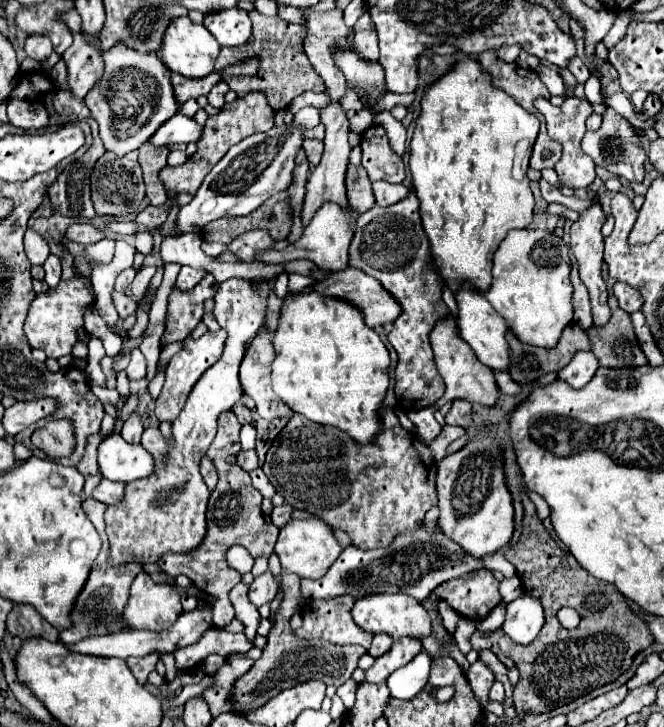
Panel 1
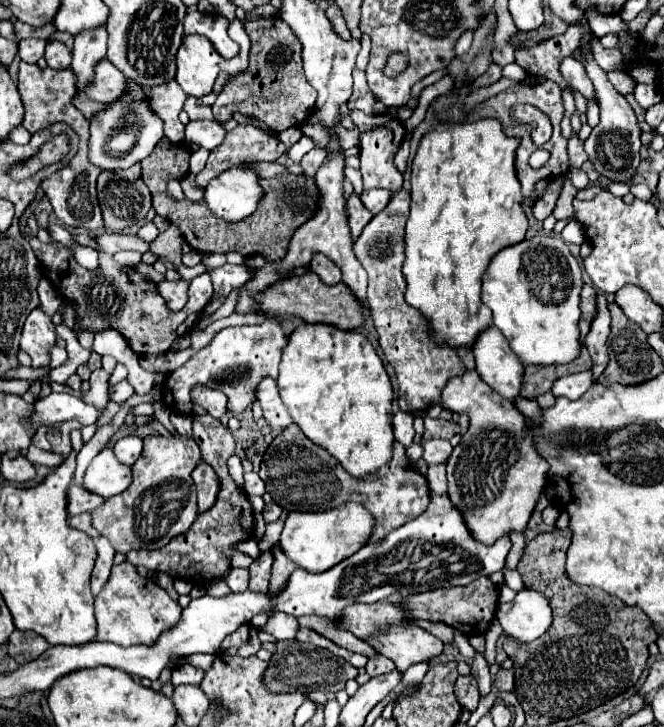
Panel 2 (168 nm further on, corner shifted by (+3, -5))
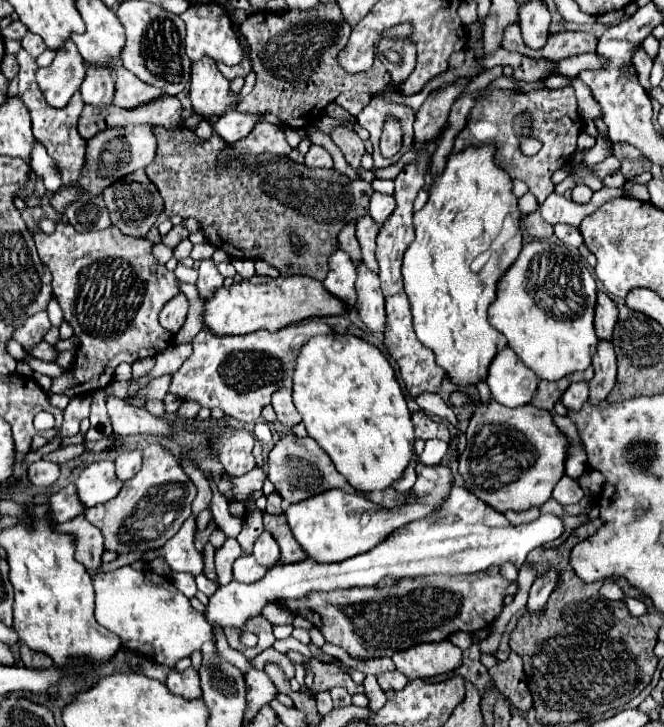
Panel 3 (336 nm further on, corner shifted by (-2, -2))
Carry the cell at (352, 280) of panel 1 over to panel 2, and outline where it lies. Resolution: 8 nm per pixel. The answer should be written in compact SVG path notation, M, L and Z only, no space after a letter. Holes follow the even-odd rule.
M307 272L303 276L289 276L277 284L273 284L269 290L261 292L257 296L257 302L261 310L269 312L269 316L297 316L305 322L325 322L333 324L341 330L357 330L363 326L363 322L371 316L371 310L365 302L359 302L357 296L351 294L349 286L339 282L335 286L327 286L315 272Z

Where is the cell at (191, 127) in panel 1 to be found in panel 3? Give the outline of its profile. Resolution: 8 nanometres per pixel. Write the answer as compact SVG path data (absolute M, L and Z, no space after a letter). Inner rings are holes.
M234 109L234 111L226 113L224 117L220 117L214 123L214 129L226 143L236 143L254 129L254 125L260 121L260 117L262 117L260 113L254 115L254 113L242 113L242 111Z

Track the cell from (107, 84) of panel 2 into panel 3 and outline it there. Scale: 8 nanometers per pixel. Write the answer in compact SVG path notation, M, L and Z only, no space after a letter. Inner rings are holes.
M118 65L116 69L116 95L114 105L122 109L134 109L140 105L146 105L150 101L156 101L164 93L152 85L142 83L138 77L134 77L128 69Z

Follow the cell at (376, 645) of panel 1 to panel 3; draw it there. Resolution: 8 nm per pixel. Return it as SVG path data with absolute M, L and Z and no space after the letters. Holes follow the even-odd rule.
M392 671L392 673L378 675L378 683L384 691L400 691L410 683L410 679L406 675L402 675L400 671Z

